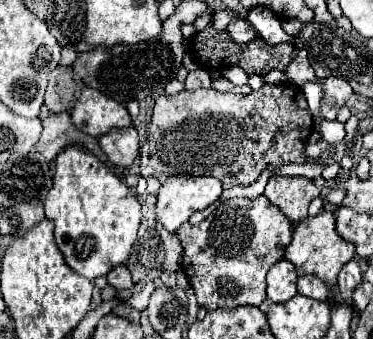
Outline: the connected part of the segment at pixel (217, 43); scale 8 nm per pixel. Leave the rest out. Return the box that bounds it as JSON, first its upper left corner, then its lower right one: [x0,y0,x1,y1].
[191,24,297,74]

